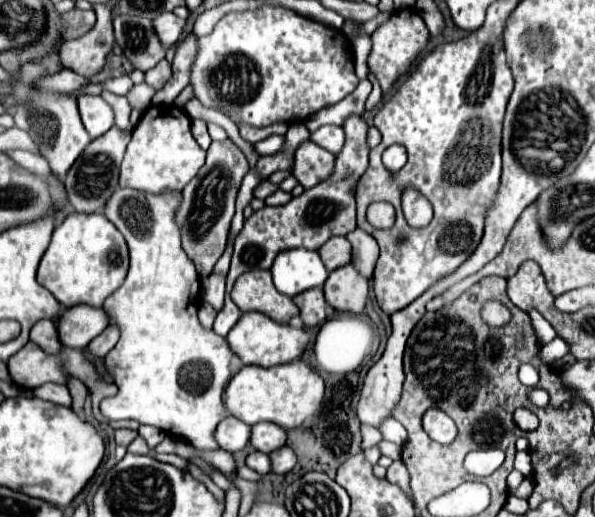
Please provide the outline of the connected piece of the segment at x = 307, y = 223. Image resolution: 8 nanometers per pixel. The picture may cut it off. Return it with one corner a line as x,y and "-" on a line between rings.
351,114
343,122
343,132
345,132
345,146
335,158
335,168
333,174
323,180
321,184
305,190
301,196
293,198
289,204
273,208
265,206
257,210
243,226
241,234
235,240
235,252
231,258
231,270
227,276
227,292
225,292
225,306
215,318
213,330
219,336
227,336
227,332
237,324
241,310
235,306
235,302
229,302
229,292
239,278
239,274
245,274
251,268
271,268
275,256
281,250
287,248
309,248
309,250
319,250
323,242
327,242
333,236
345,236
357,228
355,220
355,196
353,196
353,184
363,176
363,172
369,166
369,146
367,146
367,124
363,122
361,116

